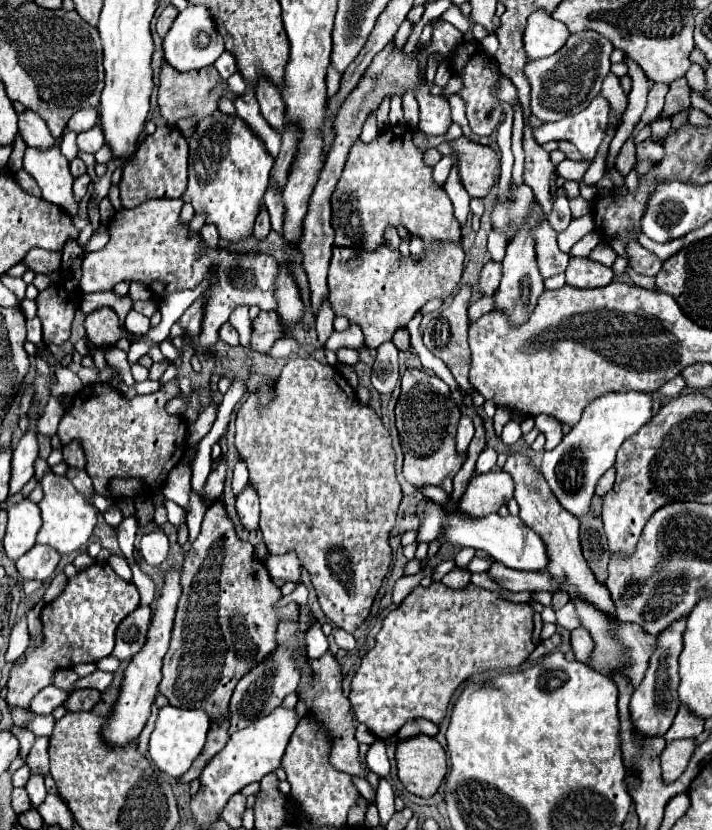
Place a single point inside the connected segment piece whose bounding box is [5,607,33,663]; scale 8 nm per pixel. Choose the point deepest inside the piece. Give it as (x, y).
(19, 638)

